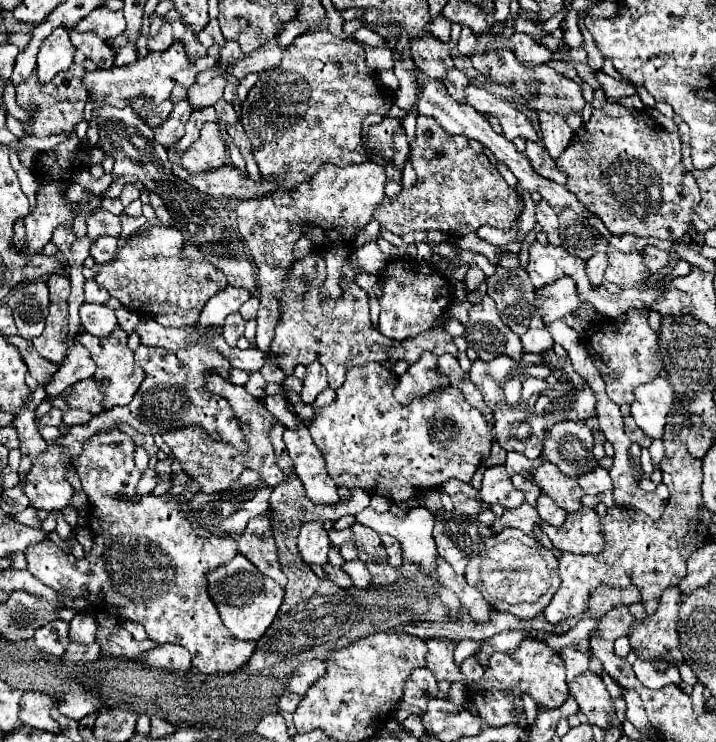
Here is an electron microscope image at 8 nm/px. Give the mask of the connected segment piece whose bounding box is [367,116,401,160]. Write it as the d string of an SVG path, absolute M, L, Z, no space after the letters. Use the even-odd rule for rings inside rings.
M385 116L379 124L373 124L369 128L369 146L377 146L385 160L391 160L395 156L395 148L393 148L393 134L401 128L401 120L399 118L391 118Z

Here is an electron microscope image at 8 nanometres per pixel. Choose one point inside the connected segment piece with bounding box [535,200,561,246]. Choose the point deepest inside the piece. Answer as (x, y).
(546, 217)

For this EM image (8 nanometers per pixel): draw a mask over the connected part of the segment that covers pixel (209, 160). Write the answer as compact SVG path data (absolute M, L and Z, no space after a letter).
M203 124L199 138L183 152L181 166L189 172L205 168L221 168L227 162L227 144L221 136L219 124Z

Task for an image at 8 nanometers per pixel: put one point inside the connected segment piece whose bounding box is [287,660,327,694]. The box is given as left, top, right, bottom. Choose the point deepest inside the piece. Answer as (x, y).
(306, 674)

